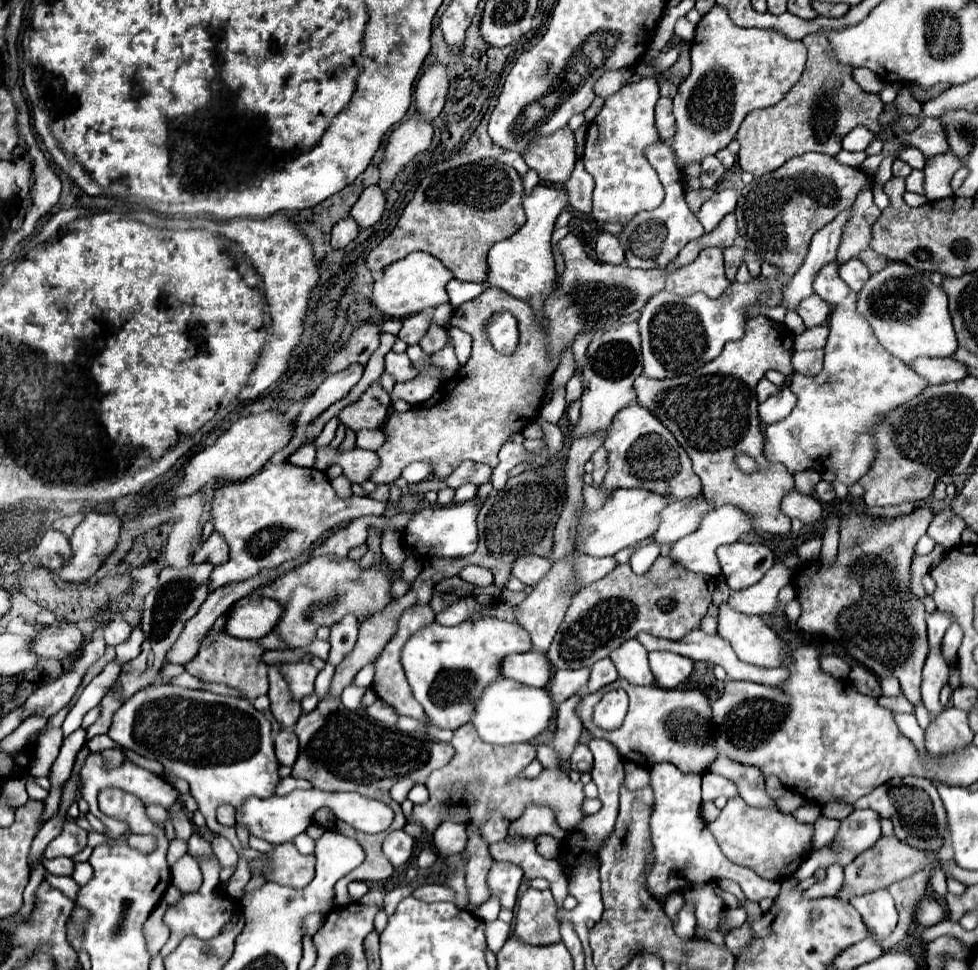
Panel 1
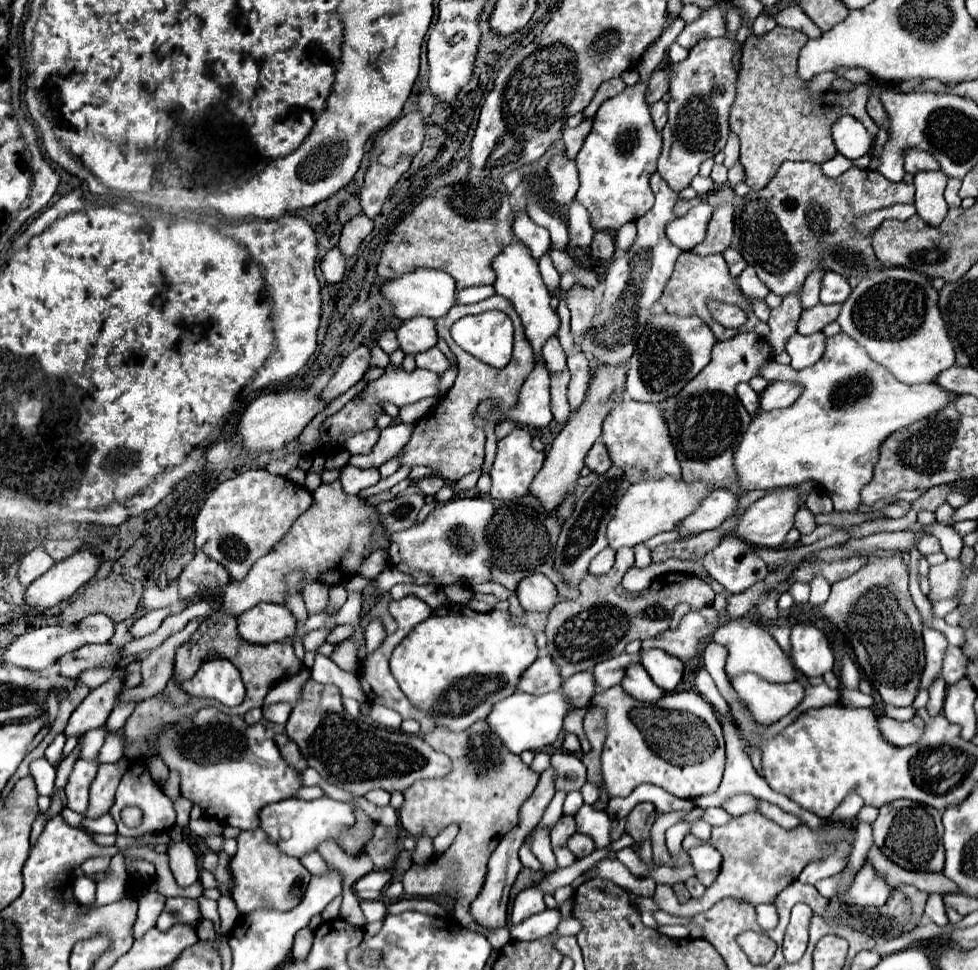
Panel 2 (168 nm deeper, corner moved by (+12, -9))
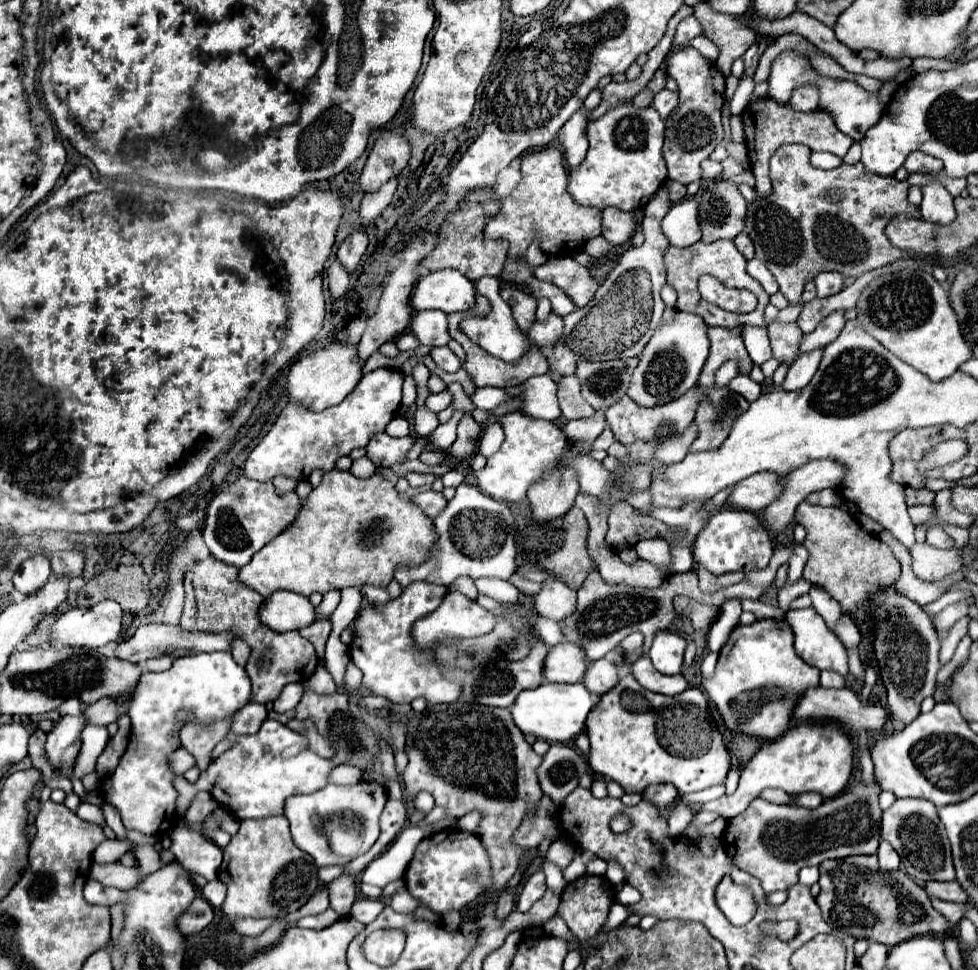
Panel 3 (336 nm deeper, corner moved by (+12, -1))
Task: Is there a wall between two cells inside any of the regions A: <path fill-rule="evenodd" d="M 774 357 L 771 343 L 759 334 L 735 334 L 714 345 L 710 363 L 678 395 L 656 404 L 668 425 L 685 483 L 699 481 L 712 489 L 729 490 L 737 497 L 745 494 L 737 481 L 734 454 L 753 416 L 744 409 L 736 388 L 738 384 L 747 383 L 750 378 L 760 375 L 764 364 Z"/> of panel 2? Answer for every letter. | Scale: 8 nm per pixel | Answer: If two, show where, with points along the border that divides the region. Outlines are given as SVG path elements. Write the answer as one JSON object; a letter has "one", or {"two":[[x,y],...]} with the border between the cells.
{"A":"one"}

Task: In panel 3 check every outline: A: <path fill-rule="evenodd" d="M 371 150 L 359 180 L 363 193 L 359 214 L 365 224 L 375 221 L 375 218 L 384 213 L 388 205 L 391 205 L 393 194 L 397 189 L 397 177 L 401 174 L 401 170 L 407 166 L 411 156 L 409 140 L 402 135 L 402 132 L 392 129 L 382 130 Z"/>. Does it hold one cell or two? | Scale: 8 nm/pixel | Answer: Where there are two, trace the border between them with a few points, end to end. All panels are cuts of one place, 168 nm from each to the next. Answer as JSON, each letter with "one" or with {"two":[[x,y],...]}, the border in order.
{"A":{"two":[[396,177],[393,176],[376,190],[363,193]]}}

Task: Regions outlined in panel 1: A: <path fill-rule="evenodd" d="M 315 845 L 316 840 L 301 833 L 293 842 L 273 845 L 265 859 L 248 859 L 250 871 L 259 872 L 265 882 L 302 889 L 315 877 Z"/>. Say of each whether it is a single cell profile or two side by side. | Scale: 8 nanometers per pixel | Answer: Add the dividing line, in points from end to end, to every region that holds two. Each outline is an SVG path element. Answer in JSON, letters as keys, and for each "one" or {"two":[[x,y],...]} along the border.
{"A":{"two":[[293,841],[293,844],[302,853],[314,855]]}}

